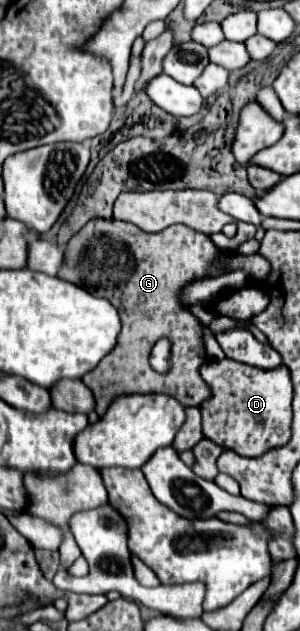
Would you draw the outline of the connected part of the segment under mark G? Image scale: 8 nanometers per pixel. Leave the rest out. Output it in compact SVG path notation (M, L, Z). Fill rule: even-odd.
M93 219L89 221L65 247L65 261L59 271L59 277L75 283L83 289L87 289L95 297L103 297L111 301L121 315L121 335L117 341L117 347L93 369L83 377L83 383L93 391L95 395L95 411L99 417L103 417L113 403L115 397L121 395L131 395L131 393L165 393L181 401L183 405L199 407L205 399L211 397L209 385L199 375L199 369L203 365L203 357L209 357L205 351L205 341L203 341L203 323L181 303L181 293L185 287L189 287L193 281L203 281L219 275L227 275L231 271L243 269L247 279L261 279L269 275L269 261L261 257L259 253L255 255L223 255L215 243L211 241L209 235L197 233L195 229L189 229L187 225L171 225L159 233L145 233L139 227L133 227L133 223L125 221L115 221L115 219ZM167 335L171 339L171 371L167 375L161 375L151 369L149 365L149 353L155 341Z

